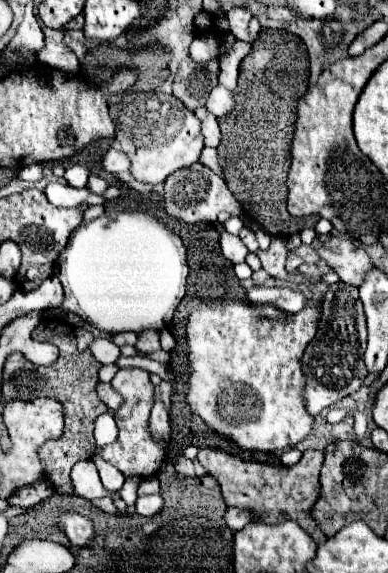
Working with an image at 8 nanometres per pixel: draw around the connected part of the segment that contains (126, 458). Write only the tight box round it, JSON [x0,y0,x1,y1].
[101,368,167,478]

